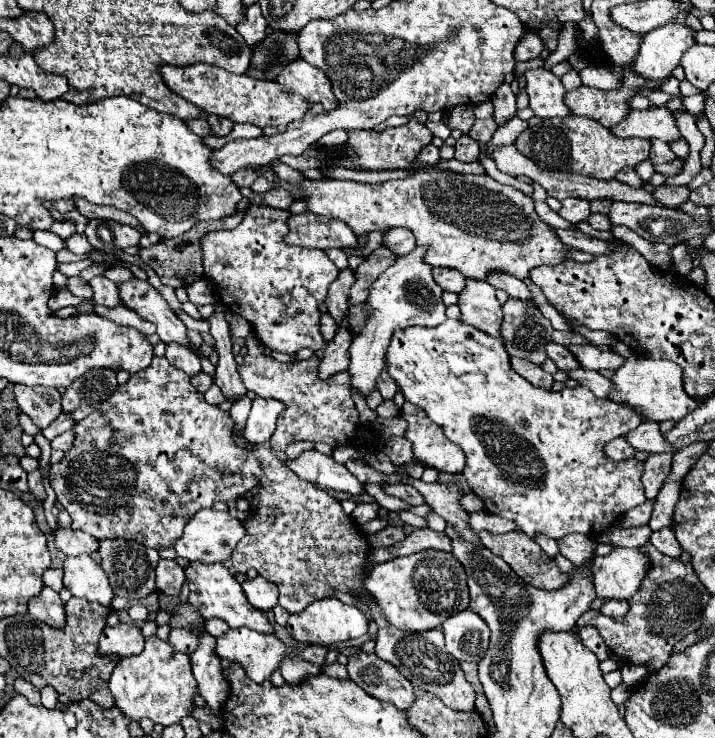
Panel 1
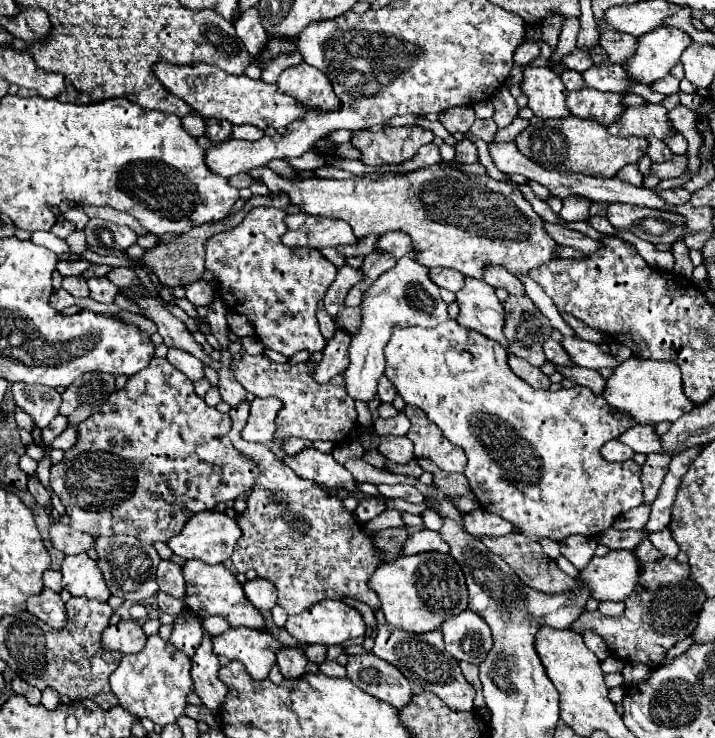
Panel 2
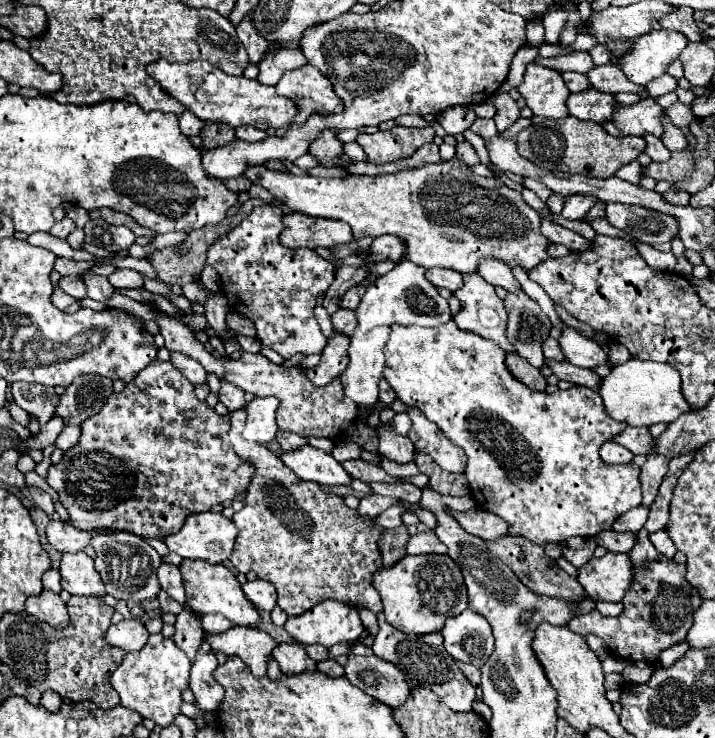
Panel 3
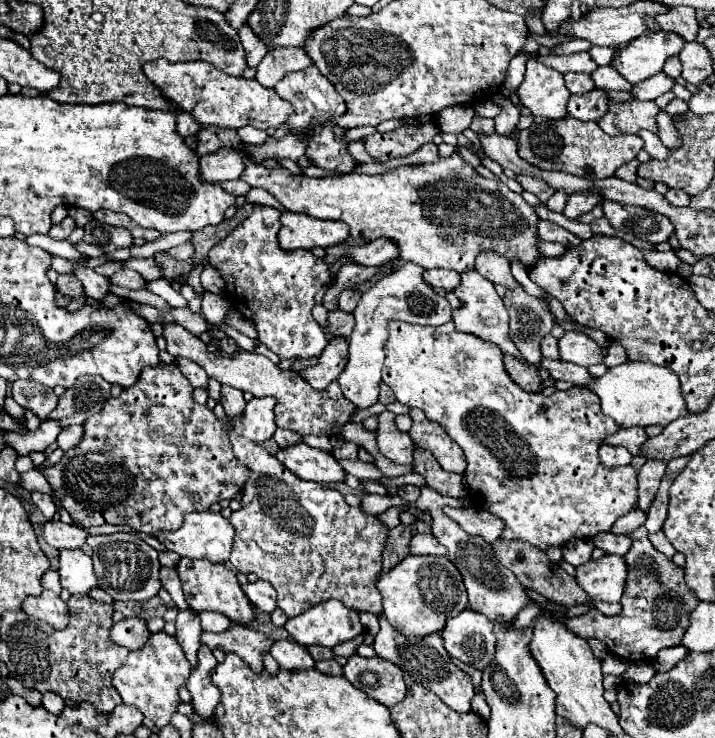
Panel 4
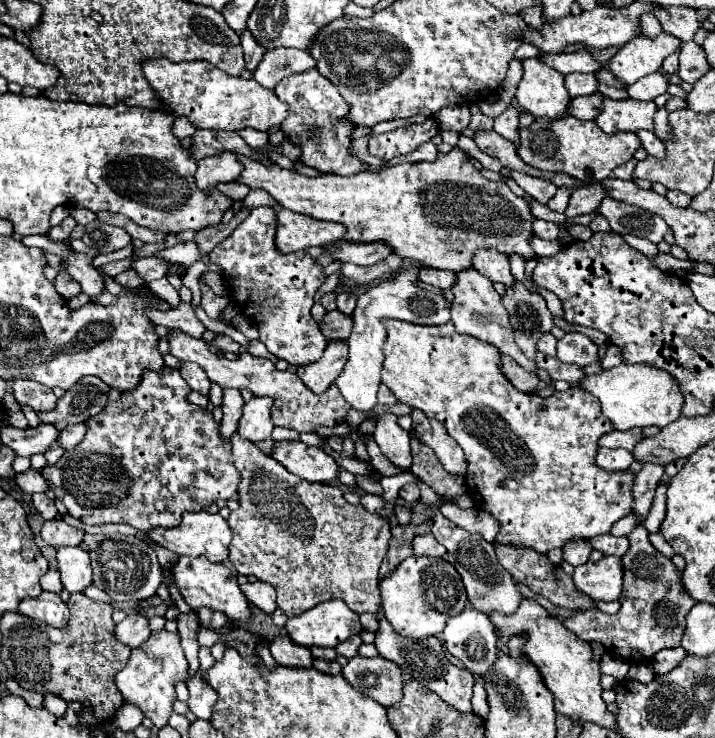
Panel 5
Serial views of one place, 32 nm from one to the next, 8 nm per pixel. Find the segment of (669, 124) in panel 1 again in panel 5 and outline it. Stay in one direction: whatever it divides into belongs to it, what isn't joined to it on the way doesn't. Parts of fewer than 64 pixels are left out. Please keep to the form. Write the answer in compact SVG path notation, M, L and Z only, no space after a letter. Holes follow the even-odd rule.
M604 100L604 112L596 118L596 124L606 134L618 132L638 132L638 130L654 130L654 114L658 106L654 102L640 100Z

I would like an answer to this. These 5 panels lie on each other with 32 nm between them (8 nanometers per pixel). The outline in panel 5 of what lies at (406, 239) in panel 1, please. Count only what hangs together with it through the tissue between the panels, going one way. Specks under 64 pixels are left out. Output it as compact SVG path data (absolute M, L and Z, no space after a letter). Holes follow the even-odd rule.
M338 242L328 246L334 252L334 260L342 260L342 262L354 262L360 266L374 266L382 260L386 260L390 254L394 254L392 246L388 246L386 242L372 242L372 244L350 244L350 242Z

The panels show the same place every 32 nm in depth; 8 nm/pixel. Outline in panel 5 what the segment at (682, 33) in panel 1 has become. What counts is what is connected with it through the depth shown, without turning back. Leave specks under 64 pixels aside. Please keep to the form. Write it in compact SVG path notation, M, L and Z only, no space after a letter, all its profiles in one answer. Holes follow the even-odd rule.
M658 34L656 38L636 36L624 44L610 60L608 68L626 84L634 84L640 78L654 74L662 68L666 56L678 52L682 42L672 34Z

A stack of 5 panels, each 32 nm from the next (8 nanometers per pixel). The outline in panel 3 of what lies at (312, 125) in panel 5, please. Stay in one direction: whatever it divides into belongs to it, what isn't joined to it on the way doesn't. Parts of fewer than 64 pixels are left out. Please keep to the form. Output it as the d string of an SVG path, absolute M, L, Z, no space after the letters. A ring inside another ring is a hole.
M302 66L282 74L276 90L298 104L296 124L304 124L310 114L342 112L342 100L334 94L332 82L316 68ZM334 130L324 132L310 144L310 154L314 154L324 166L344 166L348 162L348 158L342 154L342 142L338 142L334 134Z

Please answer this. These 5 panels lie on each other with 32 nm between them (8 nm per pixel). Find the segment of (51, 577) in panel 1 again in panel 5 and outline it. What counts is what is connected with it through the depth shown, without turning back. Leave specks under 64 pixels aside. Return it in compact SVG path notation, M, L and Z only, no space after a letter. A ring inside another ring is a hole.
M48 570L48 572L40 579L40 585L43 591L60 594L62 584L60 584L60 574L58 574L58 570Z

